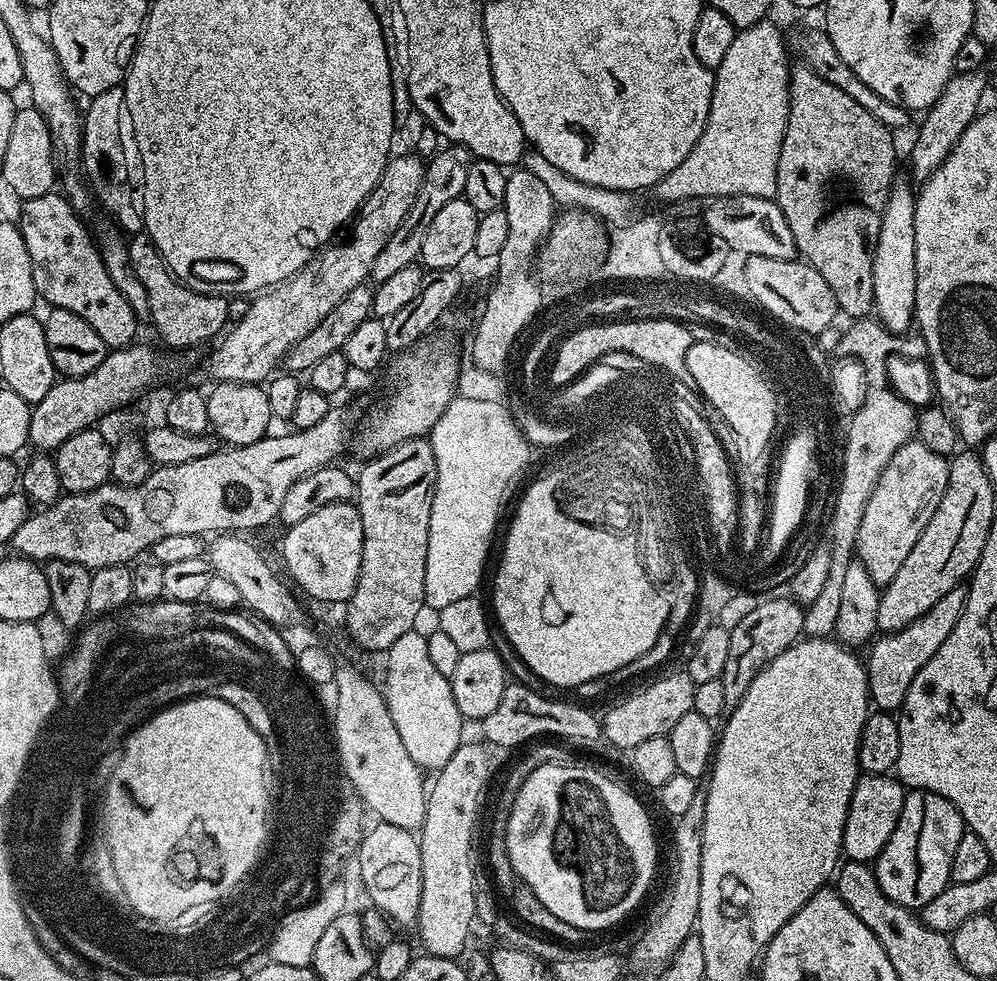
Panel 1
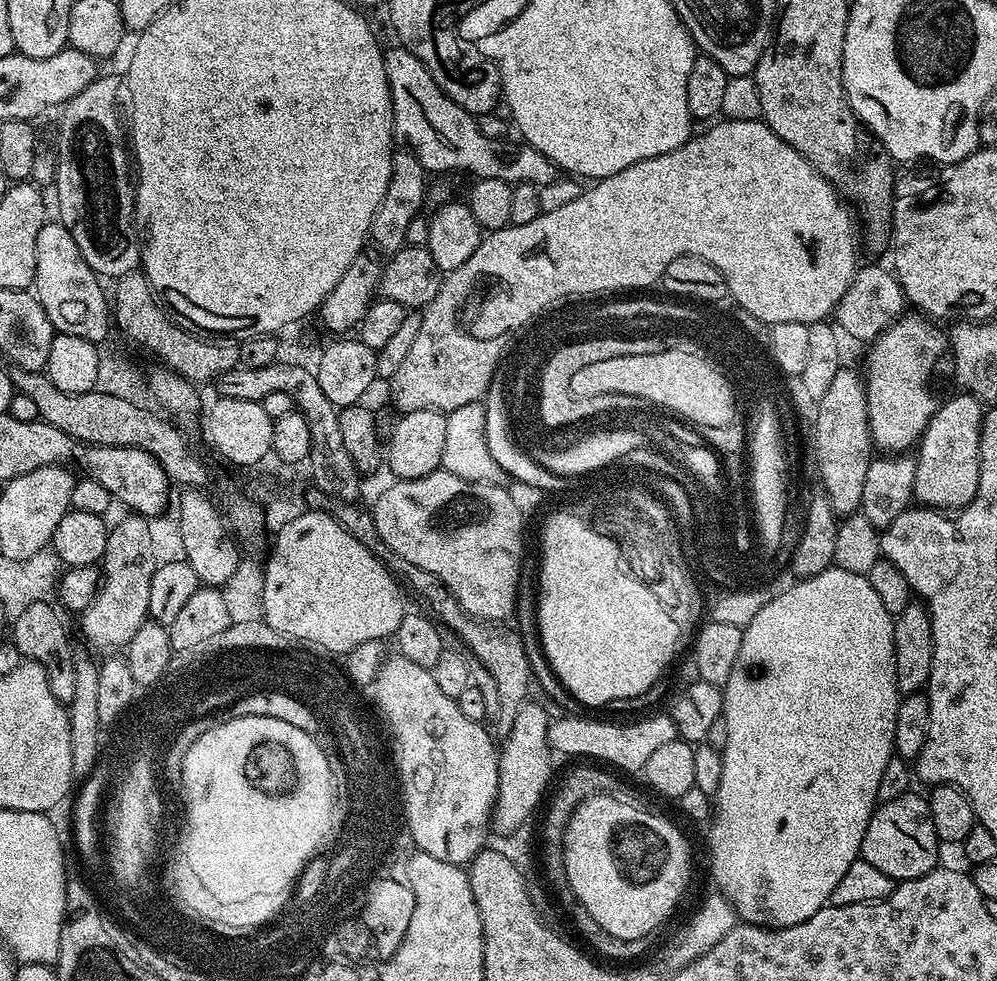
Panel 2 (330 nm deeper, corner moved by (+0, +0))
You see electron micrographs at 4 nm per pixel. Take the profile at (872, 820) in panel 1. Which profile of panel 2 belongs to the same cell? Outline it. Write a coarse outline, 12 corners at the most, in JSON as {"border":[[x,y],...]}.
{"border":[[927,799],[883,801],[860,856],[894,882],[938,867],[942,841]]}

